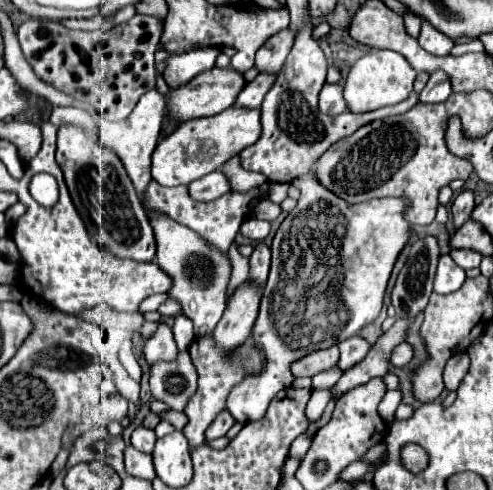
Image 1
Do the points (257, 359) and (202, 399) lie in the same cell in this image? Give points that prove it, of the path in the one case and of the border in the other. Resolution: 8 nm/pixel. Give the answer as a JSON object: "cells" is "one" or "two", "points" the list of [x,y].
{"cells":"one","points":[[205,401]]}

